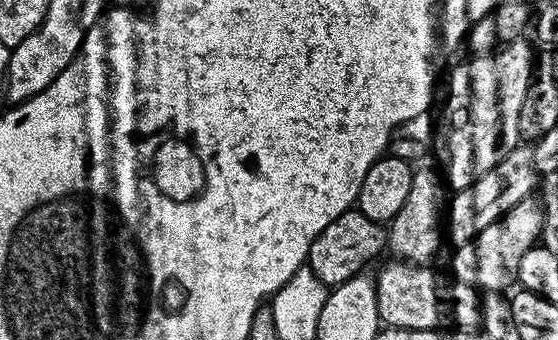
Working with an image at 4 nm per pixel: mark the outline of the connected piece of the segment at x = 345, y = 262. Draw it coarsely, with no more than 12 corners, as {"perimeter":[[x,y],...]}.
{"perimeter":[[359,209],[314,241],[306,266],[329,289],[386,247],[386,231]]}

